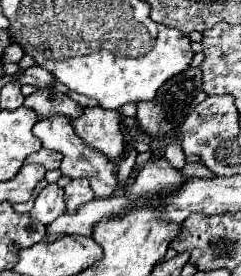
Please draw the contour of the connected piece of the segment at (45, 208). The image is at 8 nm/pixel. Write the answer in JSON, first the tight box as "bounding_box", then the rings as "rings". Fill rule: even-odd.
{"bounding_box":[29,183,65,225],"rings":[[[49,183],[47,187],[43,187],[43,191],[35,199],[33,209],[29,211],[29,215],[43,225],[53,223],[63,213],[65,213],[63,189],[57,183]]]}

